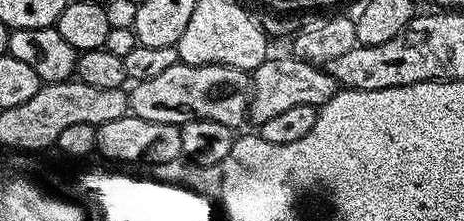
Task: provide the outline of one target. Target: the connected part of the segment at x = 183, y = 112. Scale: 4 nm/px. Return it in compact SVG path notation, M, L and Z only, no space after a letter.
M179 62L149 81L134 84L127 91L130 114L142 117L144 121L180 124L194 119L208 119L239 129L247 119L250 104L250 74L229 65L189 65Z

